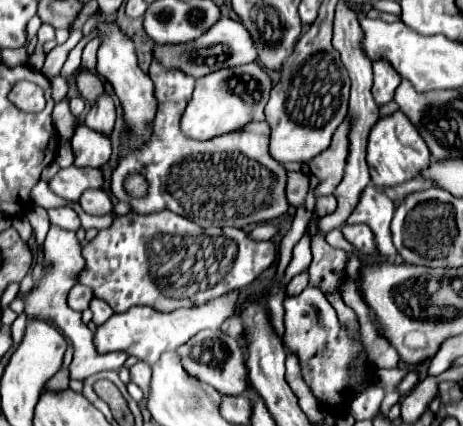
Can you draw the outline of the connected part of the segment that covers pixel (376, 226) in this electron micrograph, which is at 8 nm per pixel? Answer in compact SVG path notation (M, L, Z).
M372 183L362 191L356 209L352 211L348 223L366 223L376 239L376 253L382 257L396 255L390 237L390 221L394 215L394 203Z

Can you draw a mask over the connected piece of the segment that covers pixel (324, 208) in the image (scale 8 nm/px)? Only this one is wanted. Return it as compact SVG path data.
M320 195L316 197L316 205L314 205L314 213L316 215L328 215L336 209L336 199L332 195Z

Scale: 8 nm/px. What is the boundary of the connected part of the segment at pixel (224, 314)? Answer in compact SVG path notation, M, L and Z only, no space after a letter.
M230 291L228 295L220 299L212 299L208 303L202 303L200 307L188 307L188 309L176 309L170 313L156 311L152 307L132 307L126 313L112 315L106 323L102 323L96 329L96 349L100 353L108 351L124 351L128 355L138 357L144 363L156 363L162 353L176 351L180 345L184 345L190 337L194 337L202 329L220 329L220 325L232 317L238 311L240 303L240 291Z

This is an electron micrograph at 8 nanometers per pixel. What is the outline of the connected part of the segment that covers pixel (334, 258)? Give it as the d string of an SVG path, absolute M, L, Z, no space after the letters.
M312 231L312 263L310 263L310 281L324 293L340 291L342 275L346 265L346 253L330 247L324 237Z

